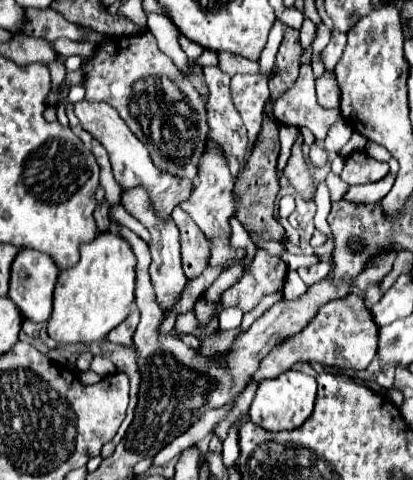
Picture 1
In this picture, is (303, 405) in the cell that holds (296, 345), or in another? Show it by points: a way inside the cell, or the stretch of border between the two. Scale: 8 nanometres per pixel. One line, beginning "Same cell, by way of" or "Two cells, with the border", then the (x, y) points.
Two cells, with the border (259, 383), (266, 379), (276, 378), (279, 374), (287, 372), (287, 370), (292, 370)

